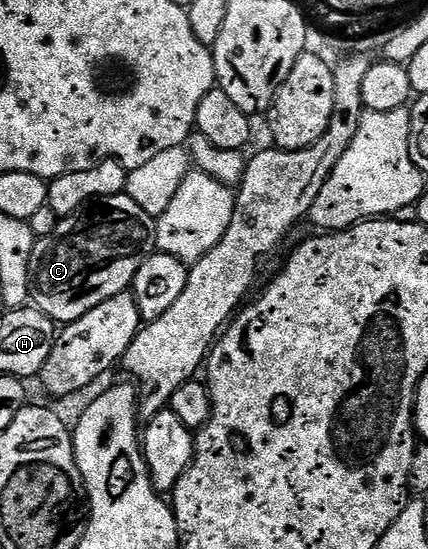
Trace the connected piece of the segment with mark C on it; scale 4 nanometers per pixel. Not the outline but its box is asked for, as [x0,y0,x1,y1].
[28,193,157,325]

